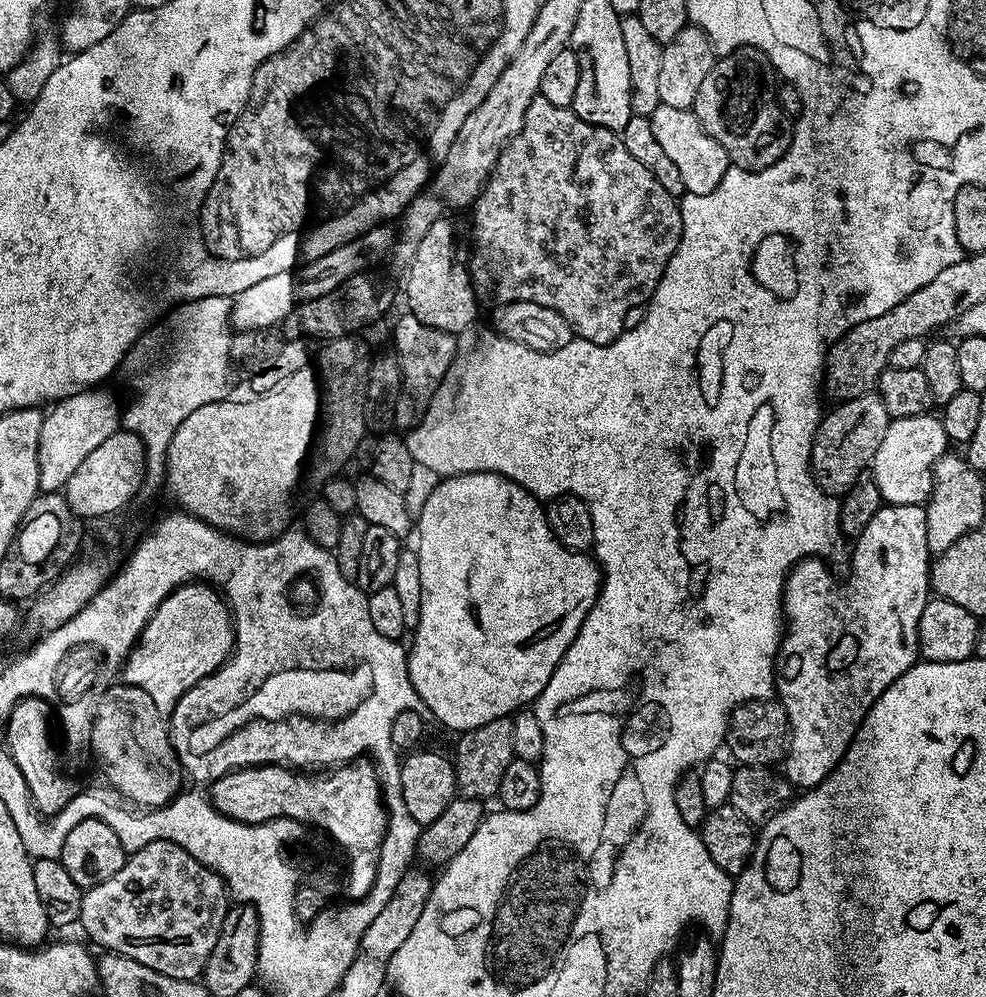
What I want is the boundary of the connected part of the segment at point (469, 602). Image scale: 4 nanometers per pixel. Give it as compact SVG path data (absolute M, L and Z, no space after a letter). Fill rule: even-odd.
M471 472L461 476L449 476L441 479L439 483L425 498L424 505L420 508L420 516L418 512L420 541L415 541L414 547L418 554L418 571L422 574L422 604L418 614L418 626L411 633L412 648L410 644L406 652L408 677L427 715L431 719L433 716L442 727L449 728L456 732L455 734L463 734L474 731L478 726L486 726L486 722L511 717L540 697L558 662L567 657L570 642L574 642L586 614L594 606L600 592L602 573L599 564L588 552L572 552L556 540L556 535L548 525L545 505L530 495L518 482L496 472Z

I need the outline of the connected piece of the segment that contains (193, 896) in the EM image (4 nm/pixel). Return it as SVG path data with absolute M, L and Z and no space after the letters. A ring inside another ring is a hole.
M154 841L146 846L142 846L142 850L131 853L125 859L122 870L118 870L118 874L114 874L114 878L106 878L106 882L102 882L98 886L85 891L82 898L82 910L80 911L78 924L79 927L84 927L85 934L94 943L101 944L101 949L116 952L119 956L125 956L126 958L134 958L134 962L142 962L142 966L150 966L150 970L154 970L158 974L166 974L170 978L199 981L204 974L206 958L210 958L210 950L214 950L214 942L218 942L218 934L222 930L222 922L226 918L229 907L229 893L219 873L208 869L206 865L194 859L182 846L174 842Z

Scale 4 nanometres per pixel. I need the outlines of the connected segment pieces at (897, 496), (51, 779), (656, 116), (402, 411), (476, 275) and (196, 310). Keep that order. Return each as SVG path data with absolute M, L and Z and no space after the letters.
M925 414L910 418L889 419L882 446L874 454L870 471L884 504L919 504L923 505L932 493L932 467L950 448L950 441L943 429L939 415Z
M40 701L21 703L14 707L9 716L7 733L4 740L6 745L8 745L8 750L12 758L15 760L15 764L20 768L22 776L24 776L24 780L26 780L33 807L40 813L40 815L46 818L51 818L61 812L69 801L79 795L82 790L82 786L79 786L74 779L64 774L61 775L57 771L58 760L52 742L50 726L52 727L52 715L46 710L46 703L40 703Z
M660 104L649 116L652 132L668 158L676 164L687 193L710 194L728 172L730 161L722 146L702 130L691 109L678 109Z
M403 314L392 328L394 354L400 363L400 393L396 399L395 427L411 430L420 423L430 402L438 394L441 380L445 379L456 357L457 337L446 330L434 330L426 322L418 322L411 314Z
M544 94L537 95L536 99L530 102L522 128L504 145L500 157L488 176L488 181L471 205L471 212L470 271L472 289L476 292L477 301L481 305L488 304L487 306L506 302L538 302L538 306L546 306L562 314L562 318L566 318L566 322L579 339L589 340L595 344L613 344L621 334L620 323L627 318L628 311L638 307L639 304L640 307L647 305L652 299L654 290L666 270L666 262L672 257L674 250L678 250L678 242L682 234L682 218L677 197L668 194L655 178L655 174L626 150L621 137L602 125L584 121L573 112L571 107L563 108L562 105L547 100Z
M207 296L206 298L183 301L167 313L162 323L149 327L137 340L135 346L124 357L123 371L127 371L134 379L148 376L140 393L132 400L132 405L122 412L122 424L127 431L139 436L144 441L147 451L167 453L170 438L174 438L174 430L182 426L184 419L198 406L206 406L215 400L223 400L229 395L228 372L233 371L230 358L230 342L232 332L232 302L226 296Z

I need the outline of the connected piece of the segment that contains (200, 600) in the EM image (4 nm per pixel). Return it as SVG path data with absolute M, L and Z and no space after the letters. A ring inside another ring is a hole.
M184 582L152 609L148 623L122 665L122 680L138 686L138 690L146 690L154 706L170 714L199 680L205 680L231 656L233 647L234 620L225 597L207 583Z

